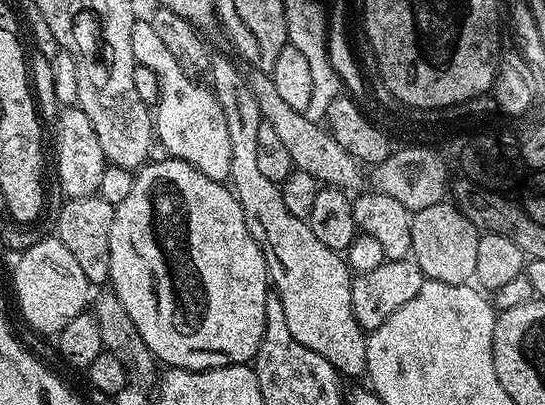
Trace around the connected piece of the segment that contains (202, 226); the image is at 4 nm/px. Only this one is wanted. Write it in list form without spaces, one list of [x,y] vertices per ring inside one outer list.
[[[163,157],[155,163],[149,162],[135,172],[134,189],[126,196],[126,201],[116,204],[114,225],[110,228],[110,273],[108,283],[122,303],[123,309],[130,315],[130,320],[137,327],[143,341],[152,351],[157,360],[168,367],[181,367],[191,371],[205,371],[229,367],[235,363],[251,364],[258,353],[258,345],[266,329],[266,297],[270,294],[270,280],[268,266],[260,243],[250,233],[246,225],[246,217],[242,213],[242,205],[235,194],[221,180],[206,177],[194,165],[181,159]]]

